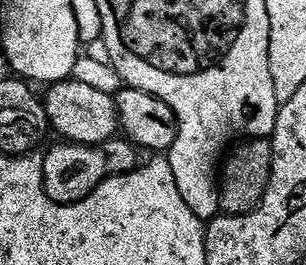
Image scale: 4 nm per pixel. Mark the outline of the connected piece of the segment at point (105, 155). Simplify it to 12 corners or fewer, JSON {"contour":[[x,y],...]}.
{"contour":[[56,142],[43,153],[44,189],[77,204],[102,182],[130,174],[138,149]]}

